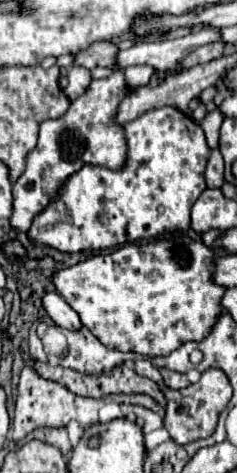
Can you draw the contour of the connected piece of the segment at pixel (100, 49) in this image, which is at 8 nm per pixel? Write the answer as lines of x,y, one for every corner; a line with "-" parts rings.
100,41
96,45
90,45
86,51
80,51
78,55
74,55
74,59
76,59
76,65
82,65
86,69
94,69
98,65
117,69
116,53
118,53
118,47
114,43

